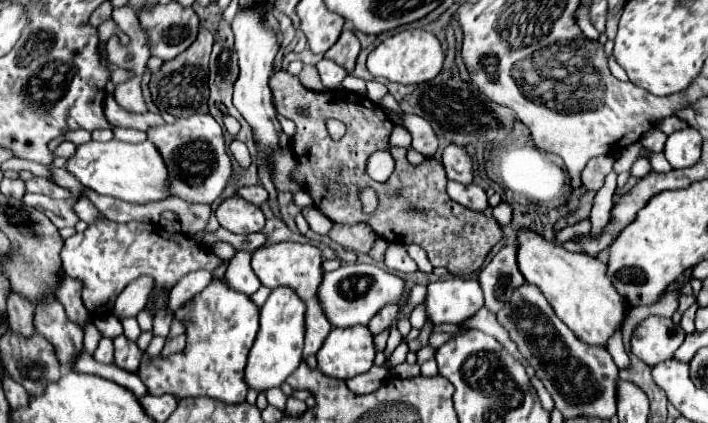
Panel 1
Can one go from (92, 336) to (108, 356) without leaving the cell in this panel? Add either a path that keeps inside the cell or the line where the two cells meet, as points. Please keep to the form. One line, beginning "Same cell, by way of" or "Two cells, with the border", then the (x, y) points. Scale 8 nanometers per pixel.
Two cells, with the border (93, 356), (96, 349), (98, 348), (98, 345), (102, 337)

